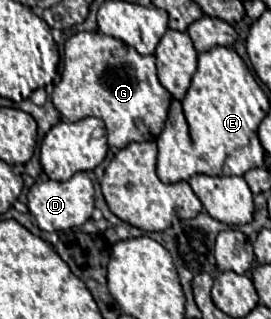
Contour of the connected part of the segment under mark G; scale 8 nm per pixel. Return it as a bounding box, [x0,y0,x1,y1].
[52,32,172,150]

